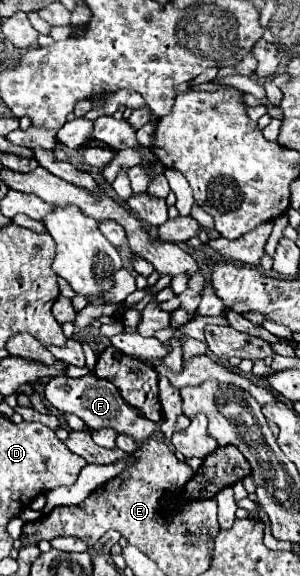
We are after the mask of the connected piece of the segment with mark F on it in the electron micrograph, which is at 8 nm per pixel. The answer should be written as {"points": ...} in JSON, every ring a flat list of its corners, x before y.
{"points":[[89,373,85,377,79,377,79,379,71,379,67,375,53,377,47,383,47,387,45,387,45,399,55,409,59,409,63,413,73,413,73,415,81,417,89,425,89,429,111,427,117,433,125,433,125,435,133,437,137,443,147,441,155,433,155,429,157,429,155,421,149,421,137,409,133,409,131,405,127,405,127,401,121,397,121,393,117,391,117,387,111,381,99,379,93,373]]}

